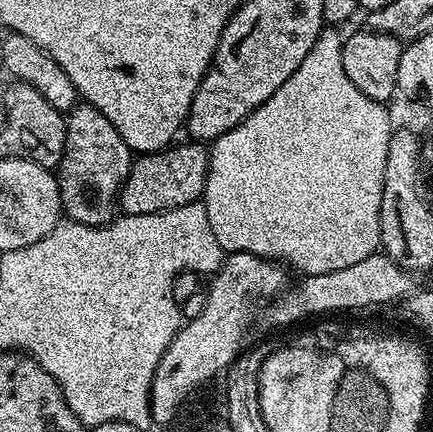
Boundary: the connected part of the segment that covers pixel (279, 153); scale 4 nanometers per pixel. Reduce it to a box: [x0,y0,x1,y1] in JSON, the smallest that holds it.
[202,27,394,277]

